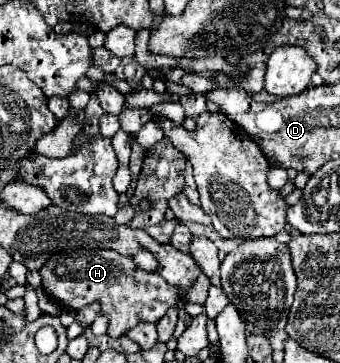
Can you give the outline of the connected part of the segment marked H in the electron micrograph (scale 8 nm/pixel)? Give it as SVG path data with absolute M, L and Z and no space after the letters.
M91 250L63 258L53 256L43 264L39 274L43 278L41 286L47 296L65 308L79 312L87 304L99 302L101 312L109 318L107 334L111 338L121 338L143 322L157 324L169 308L175 308L179 300L185 300L185 292L169 286L157 272L145 272L133 262L133 258L111 250Z

